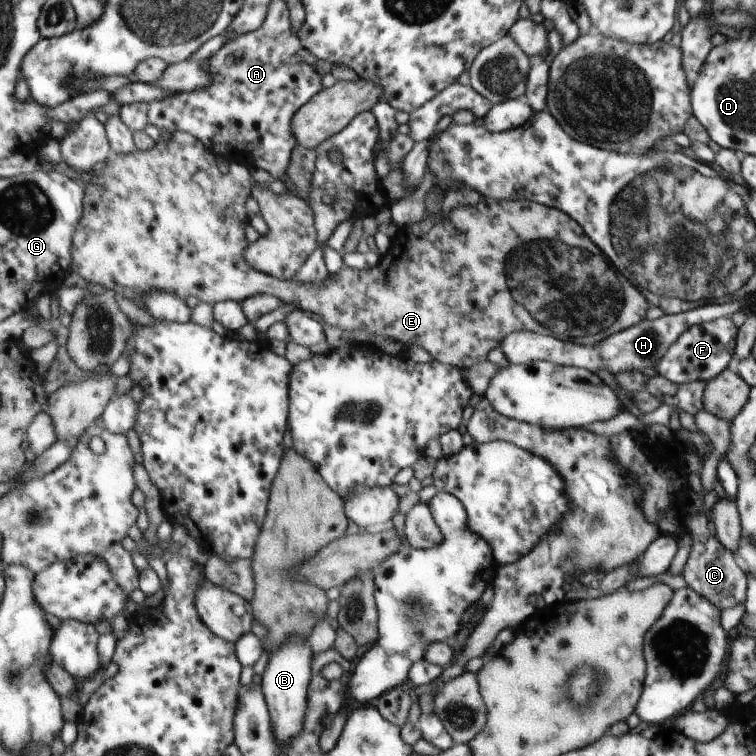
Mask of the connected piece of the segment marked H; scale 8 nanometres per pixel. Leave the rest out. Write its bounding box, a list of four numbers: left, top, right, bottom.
[499,299,748,375]

